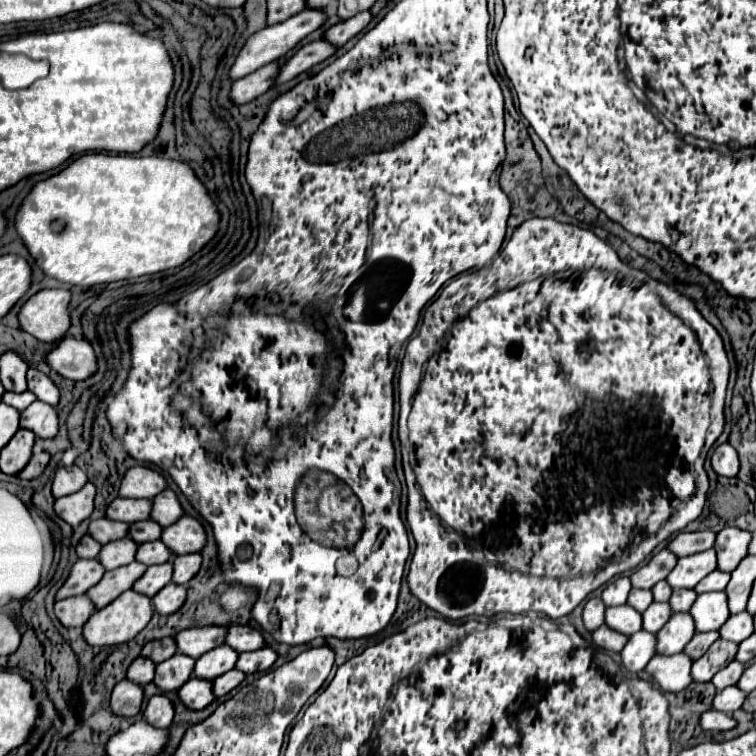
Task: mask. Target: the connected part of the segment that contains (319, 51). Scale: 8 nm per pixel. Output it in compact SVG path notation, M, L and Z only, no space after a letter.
M317 40L311 44L305 44L303 48L299 48L291 58L287 58L287 62L281 68L281 74L277 76L277 82L289 82L295 76L299 76L301 72L321 64L323 60L331 58L337 52L337 46L327 42L327 40Z

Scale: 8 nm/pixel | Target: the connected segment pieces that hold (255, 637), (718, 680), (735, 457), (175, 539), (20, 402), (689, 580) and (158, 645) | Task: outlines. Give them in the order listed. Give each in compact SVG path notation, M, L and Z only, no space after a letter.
M229 626L227 644L237 652L253 652L267 646L263 634L251 626Z
M733 660L733 662L729 662L725 668L721 668L721 670L713 676L711 682L715 684L717 690L723 690L723 688L727 688L727 686L737 684L743 672L745 672L745 666L743 666L741 662L737 662L737 660Z
M721 444L715 450L711 464L713 464L713 470L721 476L729 476L729 478L737 476L737 472L739 472L739 454L733 446Z
M183 516L175 524L163 528L161 540L175 552L175 554L191 554L201 552L207 544L207 534L203 524L197 518Z
M29 390L23 392L23 394L17 394L17 392L5 392L3 394L3 402L9 404L9 406L13 406L13 408L17 408L19 412L23 412L35 400L37 400L37 396L33 392L29 392Z
M711 548L695 556L679 558L679 564L667 576L667 582L673 588L695 588L713 570L717 570L717 552Z
M163 638L163 640L153 640L149 644L145 644L141 656L155 660L155 664L171 658L177 652L177 642L173 638Z

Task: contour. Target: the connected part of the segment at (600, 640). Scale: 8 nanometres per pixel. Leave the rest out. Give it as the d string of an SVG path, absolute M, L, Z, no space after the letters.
M601 626L593 632L593 642L605 650L611 650L611 652L621 652L623 646L629 642L629 636L621 634L621 632L615 632L611 630L609 626Z

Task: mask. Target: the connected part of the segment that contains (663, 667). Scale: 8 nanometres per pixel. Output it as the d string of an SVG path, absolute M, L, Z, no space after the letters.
M683 652L673 656L655 656L651 664L647 664L645 672L659 684L661 690L681 692L693 682L691 664L693 658Z

